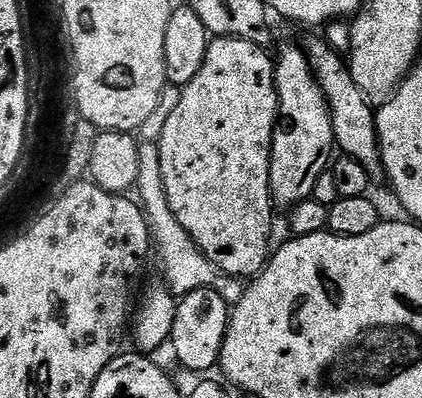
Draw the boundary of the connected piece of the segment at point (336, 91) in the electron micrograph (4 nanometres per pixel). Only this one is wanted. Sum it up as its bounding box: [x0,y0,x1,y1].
[304,40,386,183]

